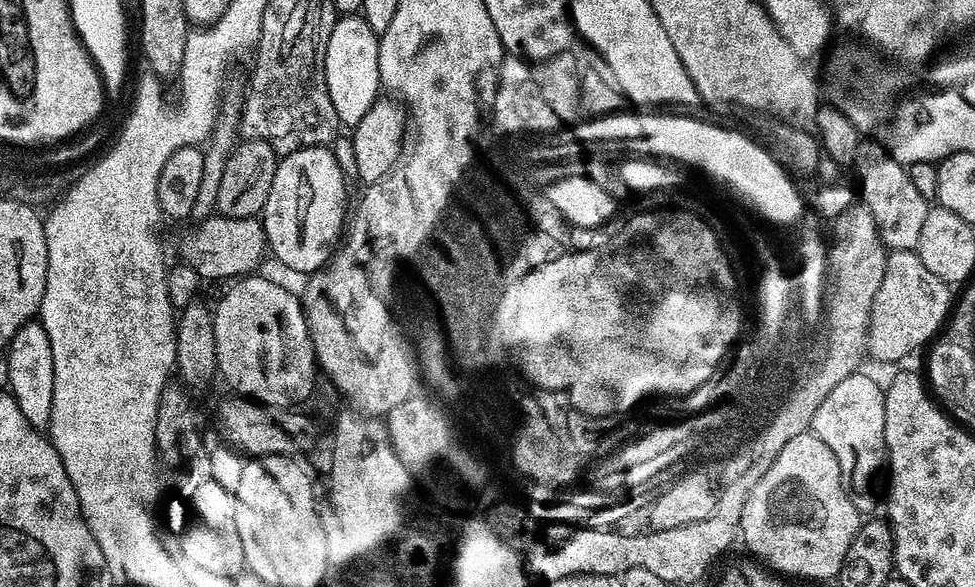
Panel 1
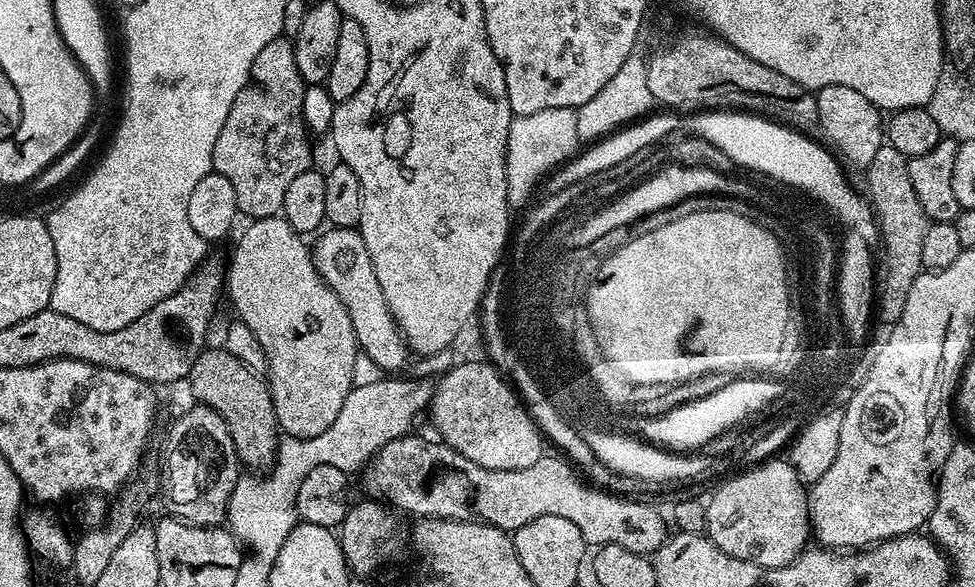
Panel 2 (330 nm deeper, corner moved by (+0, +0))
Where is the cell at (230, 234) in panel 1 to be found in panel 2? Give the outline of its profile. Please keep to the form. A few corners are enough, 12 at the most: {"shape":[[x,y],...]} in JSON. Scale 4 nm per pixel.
{"shape":[[329,227],[318,274],[348,308],[359,351],[384,371],[410,349],[356,228]]}

